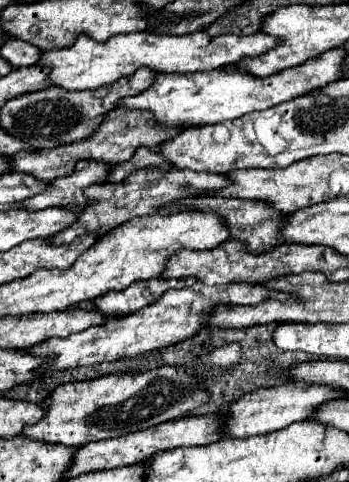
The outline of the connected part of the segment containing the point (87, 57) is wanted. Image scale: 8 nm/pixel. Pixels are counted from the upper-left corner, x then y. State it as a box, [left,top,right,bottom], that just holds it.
[39,31,277,91]

